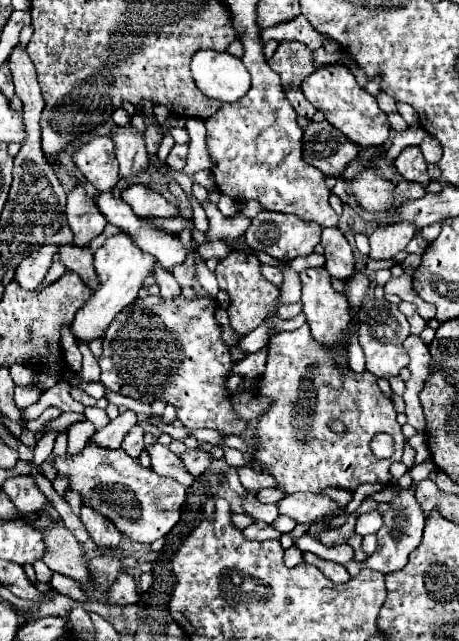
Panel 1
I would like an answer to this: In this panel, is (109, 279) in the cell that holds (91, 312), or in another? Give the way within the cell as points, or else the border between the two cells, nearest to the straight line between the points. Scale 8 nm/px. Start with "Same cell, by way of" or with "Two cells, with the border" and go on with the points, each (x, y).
Same cell, by way of (104, 296)

